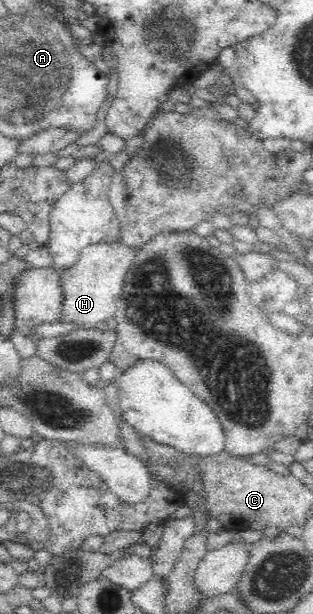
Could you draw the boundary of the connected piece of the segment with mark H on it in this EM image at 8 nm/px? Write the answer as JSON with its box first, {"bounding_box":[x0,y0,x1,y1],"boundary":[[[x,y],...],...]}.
{"bounding_box":[60,241,137,329],"boundary":[[[120,241],[114,244],[91,244],[79,257],[79,260],[67,270],[61,270],[60,287],[63,291],[63,302],[60,304],[62,322],[83,329],[97,329],[101,323],[113,318],[123,290],[124,280],[133,264],[137,250],[123,245]]]}

